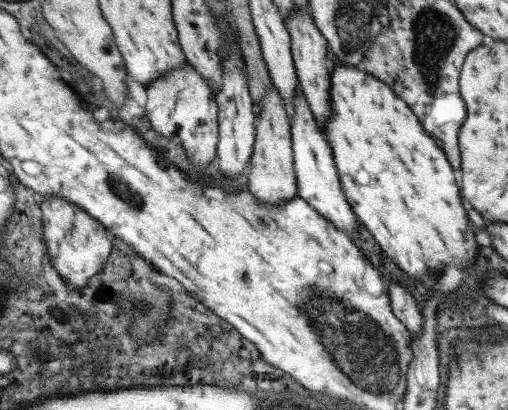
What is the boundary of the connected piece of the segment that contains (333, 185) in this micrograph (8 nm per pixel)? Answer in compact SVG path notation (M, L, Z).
M298 88L298 96L294 98L291 124L295 170L299 185L298 196L304 198L317 212L327 218L327 221L331 221L338 230L352 237L359 228L358 217L354 214L353 207L346 197L330 140L318 125L302 88Z

